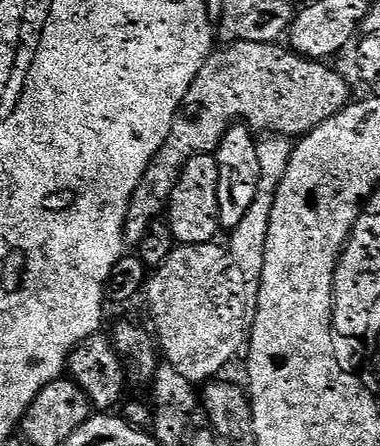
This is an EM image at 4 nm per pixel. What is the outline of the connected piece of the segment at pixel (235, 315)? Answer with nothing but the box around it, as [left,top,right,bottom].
[144,242,255,385]

